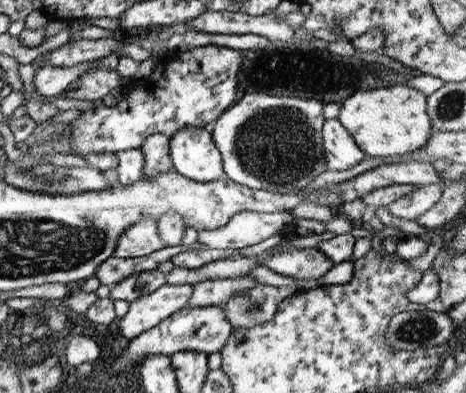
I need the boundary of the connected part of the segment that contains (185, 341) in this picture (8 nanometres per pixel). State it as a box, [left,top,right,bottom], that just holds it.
[107,304,231,375]

